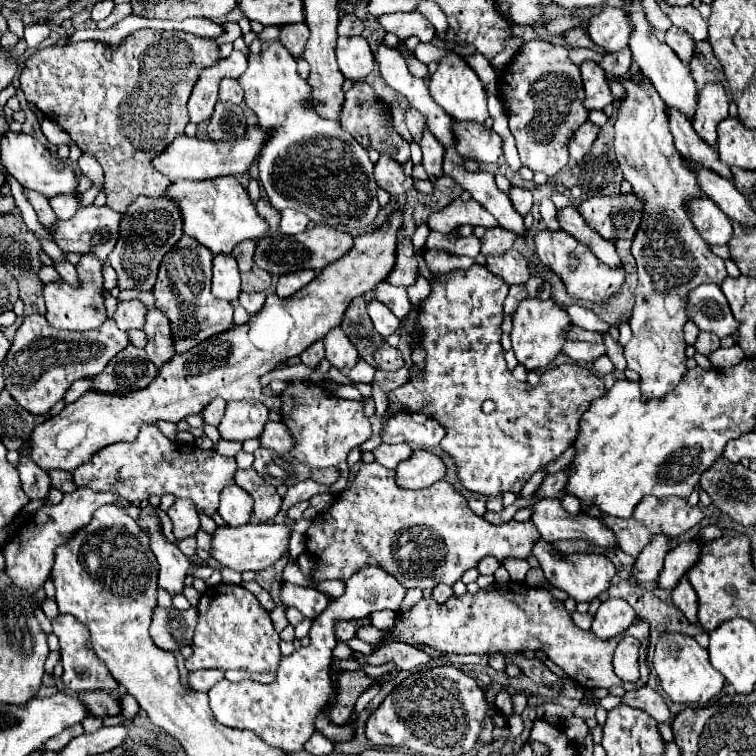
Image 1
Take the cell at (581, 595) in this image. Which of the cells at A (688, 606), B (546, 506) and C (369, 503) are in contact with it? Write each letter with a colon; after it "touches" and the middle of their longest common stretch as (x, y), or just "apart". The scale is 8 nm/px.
A: apart
B: touches (546, 540)
C: touches (533, 546)

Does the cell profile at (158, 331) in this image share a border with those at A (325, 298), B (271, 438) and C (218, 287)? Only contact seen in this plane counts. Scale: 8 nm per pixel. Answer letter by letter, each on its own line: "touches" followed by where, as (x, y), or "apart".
A: touches (167, 360)
B: apart
C: apart

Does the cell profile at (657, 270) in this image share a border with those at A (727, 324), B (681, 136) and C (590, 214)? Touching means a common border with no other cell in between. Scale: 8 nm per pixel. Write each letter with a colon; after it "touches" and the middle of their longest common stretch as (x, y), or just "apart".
A: touches (691, 292)
B: touches (672, 137)
C: touches (641, 213)

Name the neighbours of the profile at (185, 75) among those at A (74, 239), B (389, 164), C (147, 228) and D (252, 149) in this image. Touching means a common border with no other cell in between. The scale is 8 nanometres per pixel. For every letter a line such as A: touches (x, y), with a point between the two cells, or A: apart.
A: touches (114, 209)
B: apart
C: touches (140, 195)
D: touches (159, 153)

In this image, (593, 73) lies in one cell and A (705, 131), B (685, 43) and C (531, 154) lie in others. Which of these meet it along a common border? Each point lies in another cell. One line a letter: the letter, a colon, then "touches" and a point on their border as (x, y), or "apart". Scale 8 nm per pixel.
A: apart
B: apart
C: touches (583, 89)

